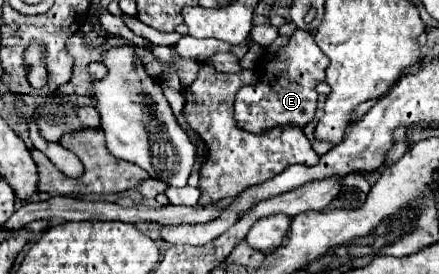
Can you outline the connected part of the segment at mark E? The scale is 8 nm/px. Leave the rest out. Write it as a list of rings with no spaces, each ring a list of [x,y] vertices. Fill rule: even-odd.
[[[297,29],[285,47],[281,47],[277,53],[267,53],[257,61],[255,73],[259,83],[243,87],[235,99],[237,125],[251,133],[261,133],[283,123],[295,123],[299,127],[307,125],[317,109],[319,95],[315,85],[325,79],[327,65],[329,59],[321,53],[311,33]]]

